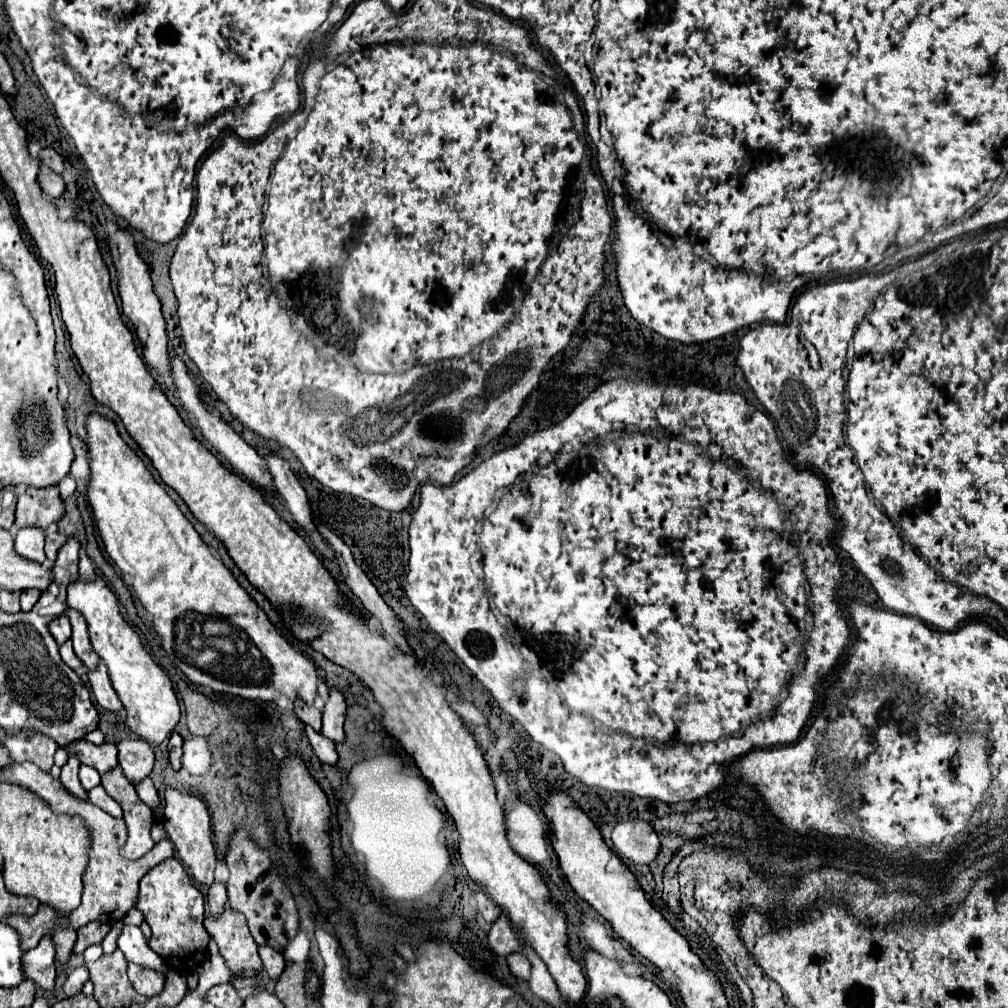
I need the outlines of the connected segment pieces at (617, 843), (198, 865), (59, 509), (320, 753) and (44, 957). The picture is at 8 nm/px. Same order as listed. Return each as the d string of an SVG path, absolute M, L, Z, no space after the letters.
M621 820L613 830L613 848L623 860L649 864L659 854L659 838L645 820Z
M167 788L165 792L165 812L163 812L163 826L171 838L171 842L177 848L179 860L189 868L189 874L199 884L211 886L213 882L213 870L215 870L215 846L211 842L211 818L207 812L207 806L197 796L181 794L175 788Z
M57 486L27 488L27 492L17 500L15 526L17 528L37 526L45 530L49 524L57 522L63 516L63 512L65 508Z
M307 726L305 730L307 730L309 742L311 742L311 746L313 746L313 750L315 750L317 758L321 760L321 764L335 766L335 764L337 764L337 758L339 758L339 756L337 756L337 752L335 752L335 744L333 744L329 738L325 738L323 734L315 732L311 726Z
M45 936L43 944L35 950L29 950L21 958L21 968L25 980L35 982L43 990L55 988L55 954L53 954L53 942Z

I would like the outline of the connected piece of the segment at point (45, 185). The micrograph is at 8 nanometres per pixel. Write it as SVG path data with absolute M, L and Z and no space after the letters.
M41 164L41 168L39 168L37 182L39 182L43 194L49 196L49 198L59 198L63 194L63 190L65 190L63 178L59 174L51 172L51 168L47 168L45 164Z

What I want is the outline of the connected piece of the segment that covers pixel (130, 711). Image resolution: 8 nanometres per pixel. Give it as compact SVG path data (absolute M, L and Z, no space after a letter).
M97 578L95 582L77 580L67 588L67 606L79 610L87 620L91 644L99 658L105 662L111 684L127 712L125 724L151 746L159 746L165 738L169 738L179 722L179 702L167 674L151 660L149 652L141 646L139 636L123 620L113 590L105 584L103 578Z

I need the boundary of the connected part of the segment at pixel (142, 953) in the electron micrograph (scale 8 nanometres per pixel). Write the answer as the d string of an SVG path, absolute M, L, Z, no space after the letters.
M125 924L117 944L119 944L119 950L125 954L127 962L133 962L133 964L139 964L143 968L155 970L159 974L167 974L169 972L169 968L163 964L163 958L149 948L147 938L143 936L139 926Z

